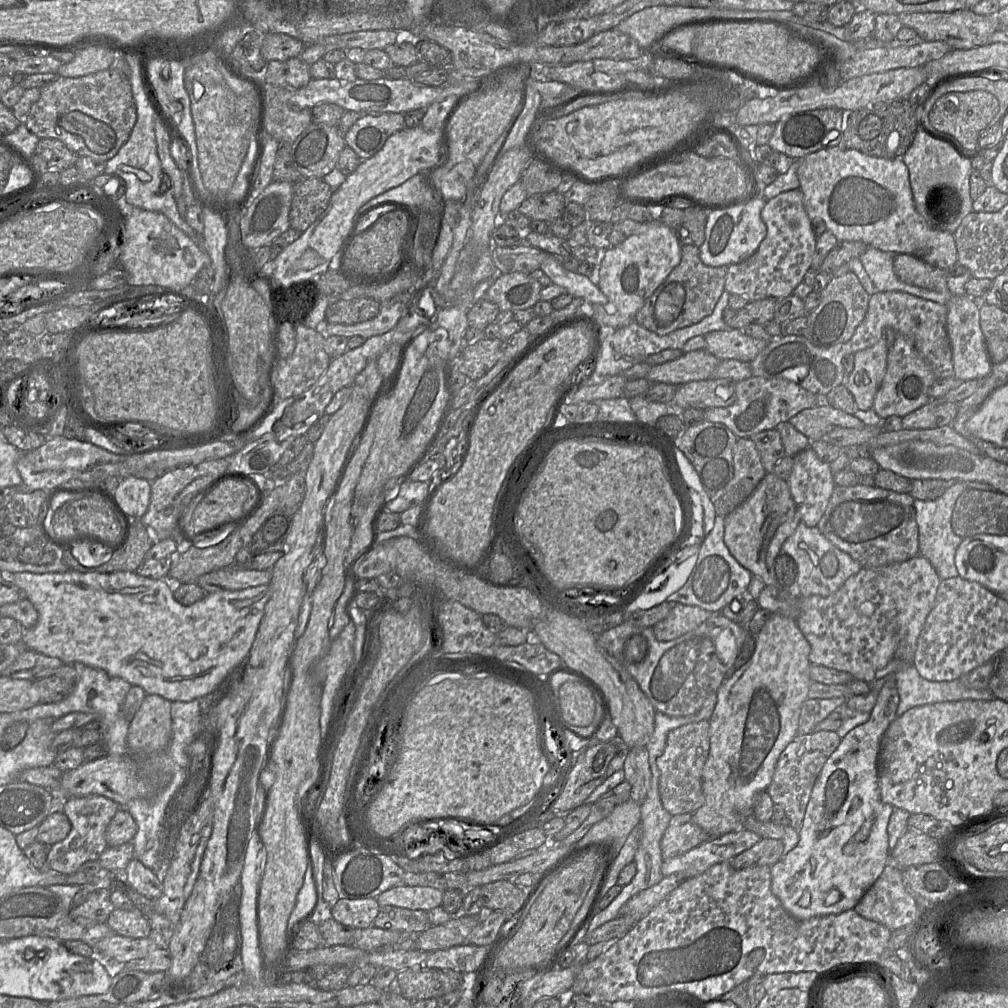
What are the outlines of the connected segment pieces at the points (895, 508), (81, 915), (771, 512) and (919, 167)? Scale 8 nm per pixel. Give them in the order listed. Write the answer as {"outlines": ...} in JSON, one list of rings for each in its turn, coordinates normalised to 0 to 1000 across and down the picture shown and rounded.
{"outlines":[[[[828,482],[821,502],[811,520],[813,527],[831,545],[842,550],[857,563],[872,563],[897,558],[912,550],[911,521],[907,494],[869,482]]],[[[109,882],[90,884],[83,895],[69,902],[69,911],[78,917],[104,916],[114,902],[109,894],[109,884]]],[[[760,469],[748,487],[719,514],[718,539],[725,551],[746,570],[752,571],[760,580],[773,585],[774,594],[790,590],[790,586],[777,582],[769,570],[769,555],[776,549],[777,538],[786,531],[794,518],[789,498],[781,477],[768,469]]],[[[911,128],[895,160],[902,170],[903,185],[912,212],[924,225],[946,232],[954,218],[965,209],[961,184],[963,159],[954,156],[943,144]]]]}

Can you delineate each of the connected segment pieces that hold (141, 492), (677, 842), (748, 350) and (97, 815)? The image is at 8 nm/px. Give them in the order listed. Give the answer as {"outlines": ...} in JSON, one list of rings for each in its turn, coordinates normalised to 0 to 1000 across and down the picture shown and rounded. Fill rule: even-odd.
{"outlines":[[[[133,472],[122,474],[112,492],[131,516],[138,516],[145,509],[149,499],[150,478]]],[[[687,807],[668,809],[656,832],[656,845],[658,853],[676,848],[700,835],[703,831],[709,830],[703,830],[700,825],[689,816]]],[[[736,326],[705,328],[698,332],[698,346],[714,358],[730,356],[745,359],[762,341],[762,337],[749,336]]],[[[89,789],[66,791],[57,796],[56,803],[59,803],[67,812],[70,823],[63,833],[48,840],[46,861],[67,869],[84,855],[96,853],[107,840],[104,825],[119,801],[115,796],[105,791]]]]}

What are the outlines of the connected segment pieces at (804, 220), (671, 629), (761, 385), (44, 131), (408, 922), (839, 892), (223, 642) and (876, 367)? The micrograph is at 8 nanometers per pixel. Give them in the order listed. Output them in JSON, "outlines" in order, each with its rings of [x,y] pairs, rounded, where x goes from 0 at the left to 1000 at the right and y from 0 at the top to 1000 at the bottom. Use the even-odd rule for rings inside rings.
{"outlines":[[[[794,188],[779,189],[763,197],[755,209],[755,217],[761,226],[759,236],[743,256],[722,264],[719,277],[719,288],[724,293],[739,295],[742,300],[786,293],[805,265],[811,238]]],[[[671,598],[664,609],[647,624],[653,636],[665,636],[671,634],[694,621],[706,609],[692,601],[684,601]]],[[[746,373],[729,380],[730,397],[723,403],[698,407],[698,417],[718,421],[732,435],[744,435],[758,427],[765,427],[794,408],[810,403],[816,395],[799,387],[792,380],[780,376],[761,376]]],[[[106,68],[80,76],[58,76],[39,88],[40,96],[32,103],[24,123],[40,138],[57,138],[77,155],[99,161],[112,157],[127,139],[135,121],[135,105],[123,73]]],[[[383,898],[377,899],[370,919],[403,927],[415,927],[427,920],[427,914],[424,904]]],[[[880,674],[874,686],[871,688],[870,695],[863,707],[860,716],[843,724],[838,731],[834,733],[831,742],[824,748],[817,758],[805,786],[803,796],[800,801],[798,813],[795,821],[792,823],[793,835],[789,841],[778,848],[772,855],[765,859],[765,883],[774,893],[777,900],[790,912],[800,913],[806,910],[832,907],[840,903],[847,902],[857,887],[863,882],[876,865],[878,859],[882,857],[882,836],[880,819],[884,811],[886,800],[875,796],[872,787],[872,767],[871,767],[871,749],[875,731],[885,715],[890,712],[889,706],[892,699],[892,688],[888,674]]],[[[68,565],[66,567],[58,568],[49,567],[36,569],[32,567],[18,567],[6,570],[22,585],[24,592],[33,599],[38,607],[37,618],[32,623],[25,625],[22,635],[22,640],[25,644],[41,648],[45,651],[58,653],[63,659],[79,657],[92,663],[101,664],[109,671],[121,673],[131,681],[140,682],[146,689],[157,689],[169,696],[188,696],[193,693],[203,694],[220,677],[228,665],[234,661],[238,662],[243,657],[261,613],[263,601],[268,594],[267,580],[259,580],[242,585],[219,586],[205,589],[200,595],[188,601],[182,601],[174,595],[172,591],[173,580],[168,575],[145,573],[134,567],[80,568]]],[[[874,335],[867,343],[853,347],[847,351],[847,366],[839,376],[837,368],[837,382],[846,392],[851,406],[859,408],[866,405],[868,393],[878,374],[880,353],[880,341],[878,337]]]]}

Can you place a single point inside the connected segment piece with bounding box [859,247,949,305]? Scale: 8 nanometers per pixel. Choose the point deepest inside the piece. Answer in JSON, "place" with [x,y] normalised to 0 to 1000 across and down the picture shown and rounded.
{"place":[871,262]}

